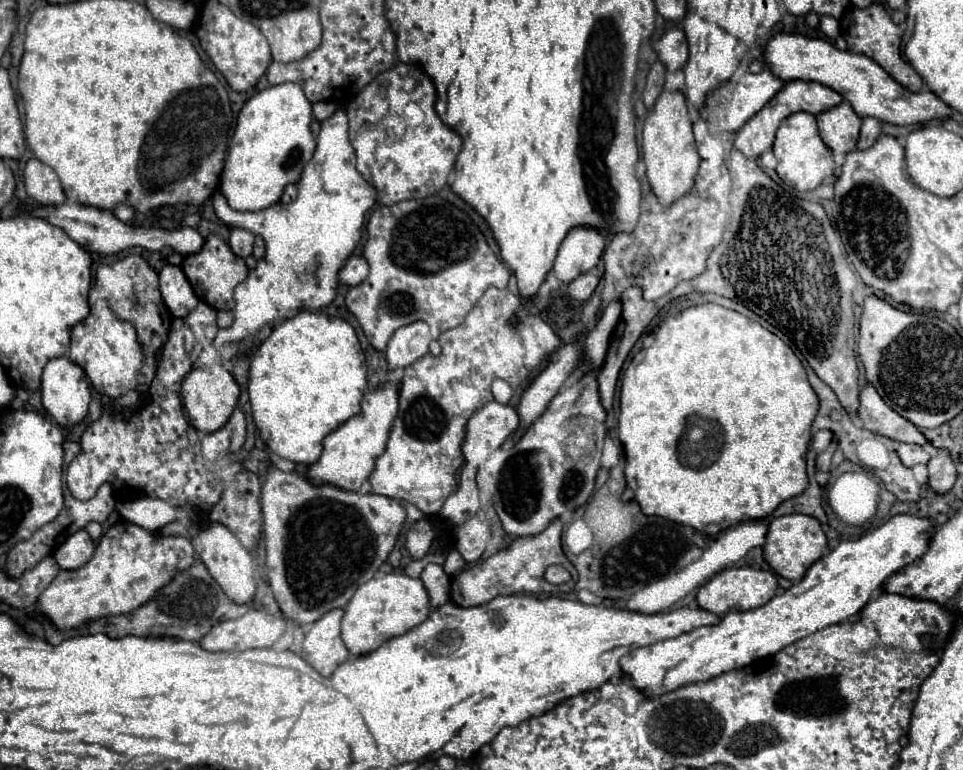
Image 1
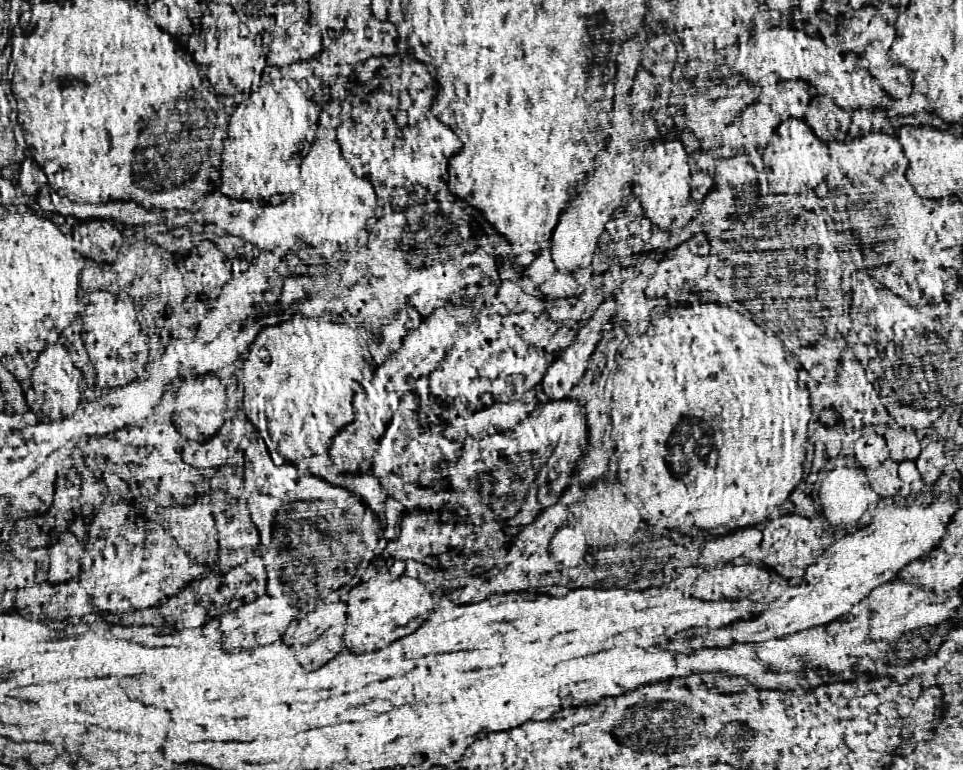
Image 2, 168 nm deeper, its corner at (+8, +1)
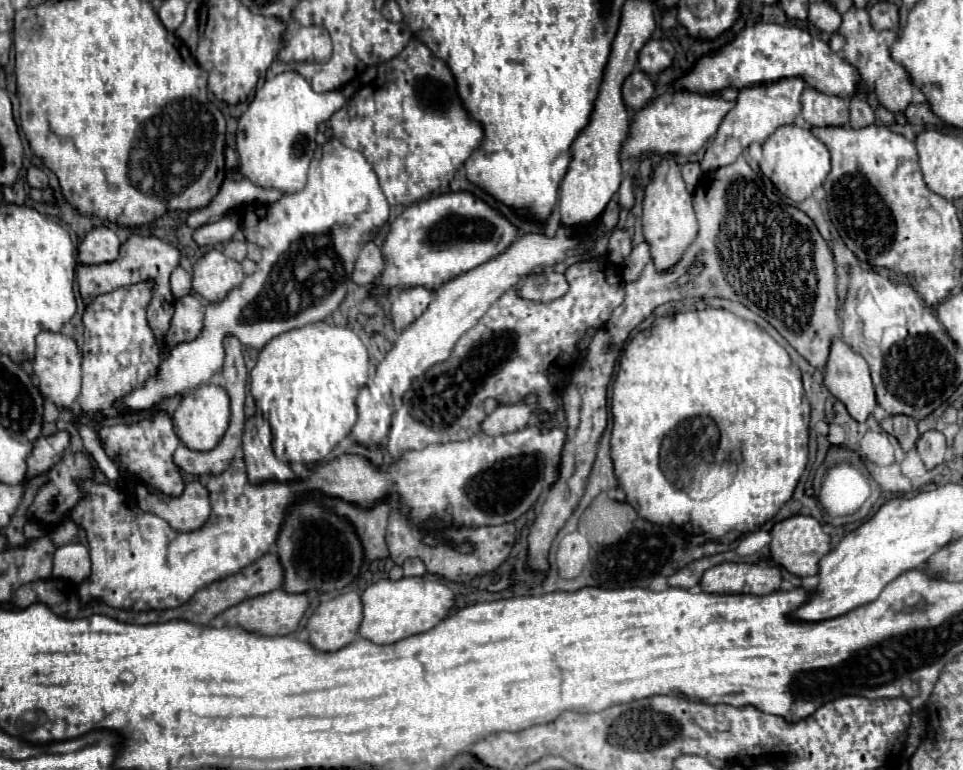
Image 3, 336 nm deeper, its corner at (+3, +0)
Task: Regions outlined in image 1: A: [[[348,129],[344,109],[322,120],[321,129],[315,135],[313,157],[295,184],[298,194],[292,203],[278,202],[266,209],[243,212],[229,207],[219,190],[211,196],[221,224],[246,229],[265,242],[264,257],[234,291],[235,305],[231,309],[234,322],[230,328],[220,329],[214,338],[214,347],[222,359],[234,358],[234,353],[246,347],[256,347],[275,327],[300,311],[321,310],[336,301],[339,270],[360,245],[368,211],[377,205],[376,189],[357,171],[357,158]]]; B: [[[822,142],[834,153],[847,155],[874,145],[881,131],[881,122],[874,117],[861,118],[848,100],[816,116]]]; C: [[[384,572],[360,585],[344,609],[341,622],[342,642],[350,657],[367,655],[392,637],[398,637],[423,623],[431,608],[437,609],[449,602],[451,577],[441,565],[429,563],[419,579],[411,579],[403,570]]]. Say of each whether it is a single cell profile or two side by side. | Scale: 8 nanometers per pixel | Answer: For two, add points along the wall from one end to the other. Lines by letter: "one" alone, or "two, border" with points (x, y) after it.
A: one
B: two, border (862, 118), (856, 143), (857, 149)
C: two, border (420, 578), (419, 580), (424, 586), (431, 607)

